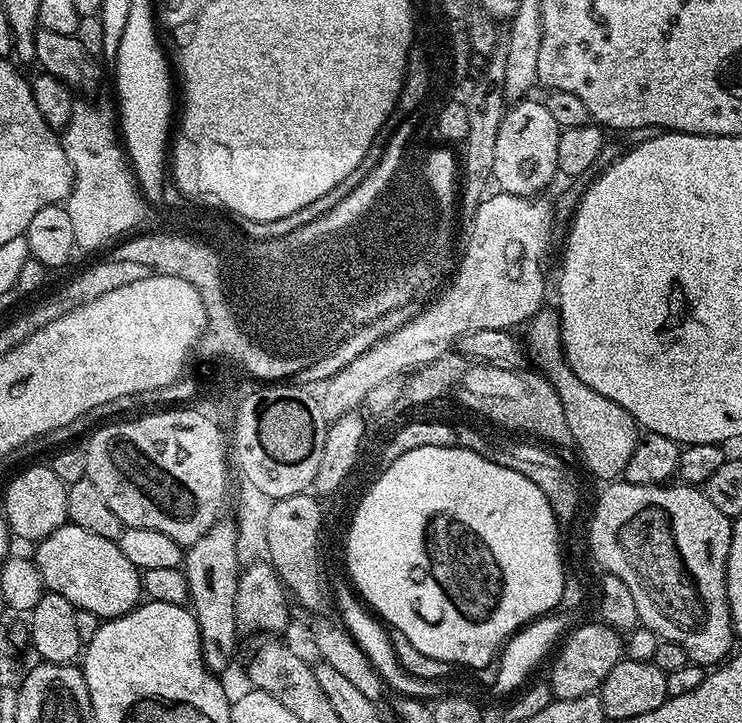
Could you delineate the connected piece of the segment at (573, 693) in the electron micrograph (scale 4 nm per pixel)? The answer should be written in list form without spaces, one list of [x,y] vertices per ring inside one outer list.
[[[603,622],[595,623],[584,624],[581,628],[573,627],[570,635],[563,641],[564,649],[560,648],[555,653],[556,665],[553,666],[550,677],[552,695],[555,699],[565,700],[593,695],[606,678],[606,674],[610,674],[610,670],[614,670],[616,663],[625,655],[626,644],[621,633]]]

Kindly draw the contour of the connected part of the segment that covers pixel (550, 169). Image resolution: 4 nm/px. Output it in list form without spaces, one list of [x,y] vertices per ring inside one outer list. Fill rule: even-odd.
[[[525,98],[505,111],[494,146],[492,180],[501,192],[521,198],[536,198],[558,173],[558,138],[562,129],[544,102]],[[497,184],[497,185],[496,185]]]

